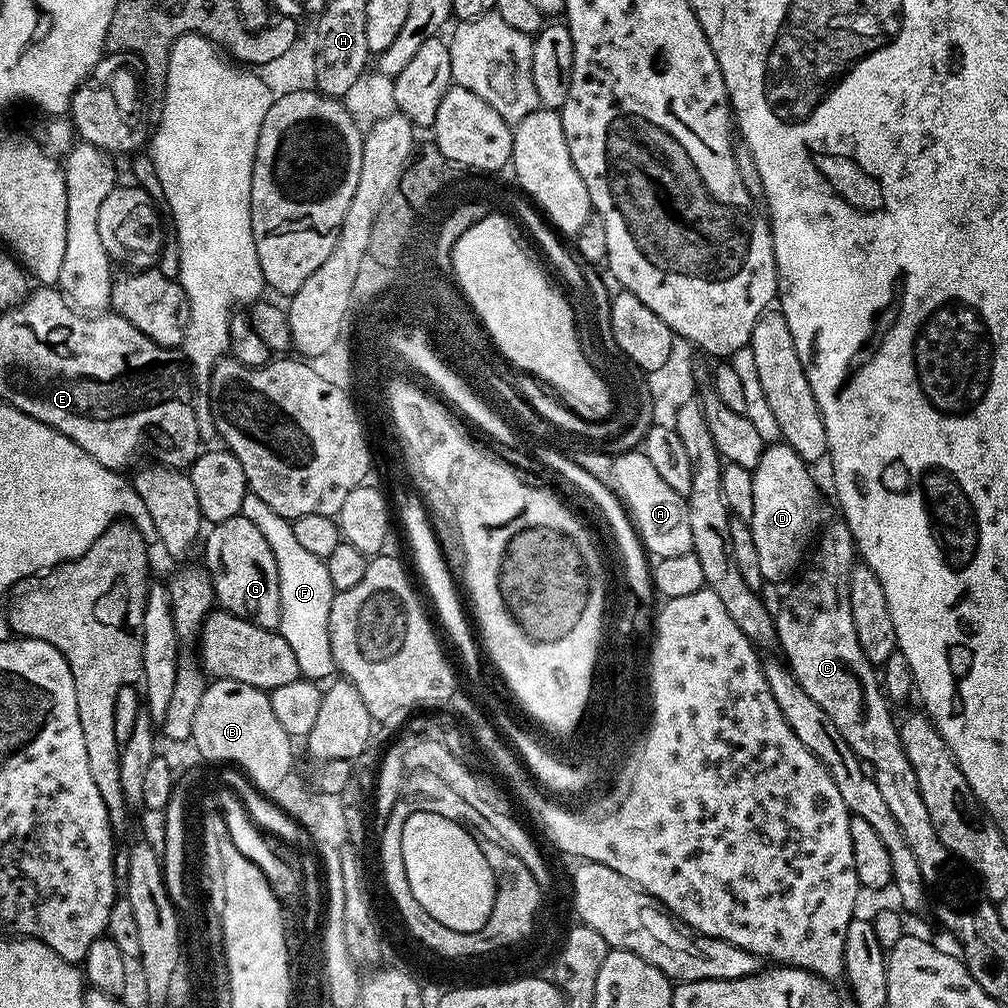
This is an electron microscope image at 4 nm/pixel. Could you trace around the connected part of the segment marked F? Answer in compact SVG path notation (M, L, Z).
M251 494L246 497L242 502L242 515L250 518L254 526L258 526L262 538L266 538L274 554L280 587L278 631L282 634L282 638L286 638L286 642L290 642L290 650L294 650L294 658L298 658L298 670L301 677L313 682L327 681L332 676L331 672L337 671L334 654L330 650L330 630L328 629L334 589L330 582L327 563L314 558L314 554L309 554L294 535L292 521L282 518L282 514L274 514L274 510L270 510L270 506L262 502L262 498Z

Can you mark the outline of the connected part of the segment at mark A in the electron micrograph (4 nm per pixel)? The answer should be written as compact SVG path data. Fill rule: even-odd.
M643 450L621 452L612 461L611 487L627 509L644 549L653 557L677 556L692 551L688 501L678 495L658 474Z

